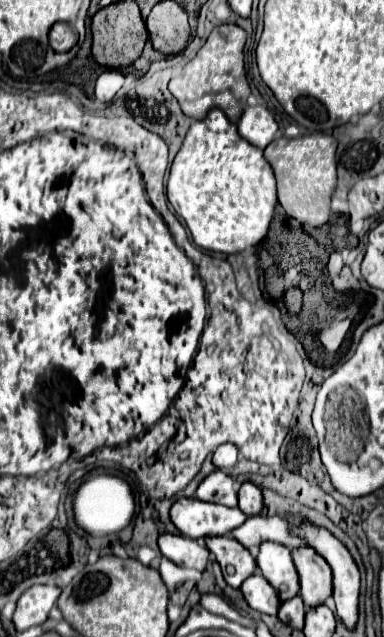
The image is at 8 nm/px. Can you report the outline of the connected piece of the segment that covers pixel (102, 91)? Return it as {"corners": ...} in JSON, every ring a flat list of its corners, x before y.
{"corners":[[106,70,98,76,96,80,96,98,102,102,110,102,116,92,122,88,124,84,124,74,118,70]]}

